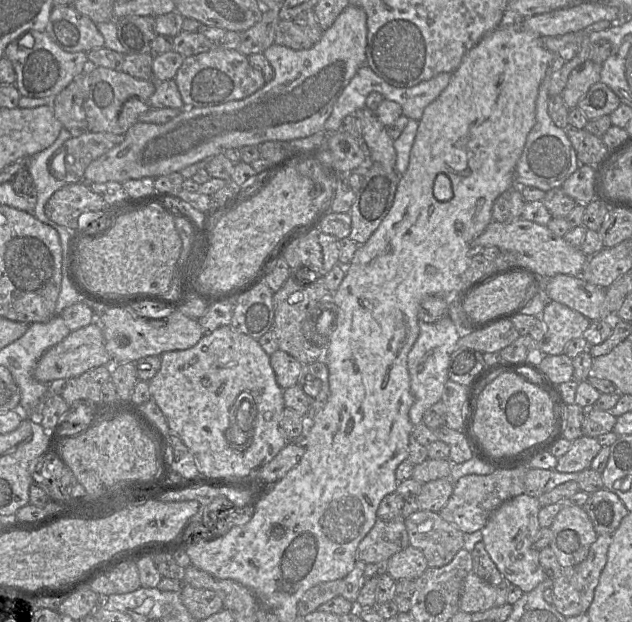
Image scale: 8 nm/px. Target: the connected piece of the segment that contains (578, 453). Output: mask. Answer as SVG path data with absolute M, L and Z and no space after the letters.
M582 435L571 441L571 447L564 455L558 458L555 470L558 472L581 472L591 467L593 458L602 446L597 438Z

